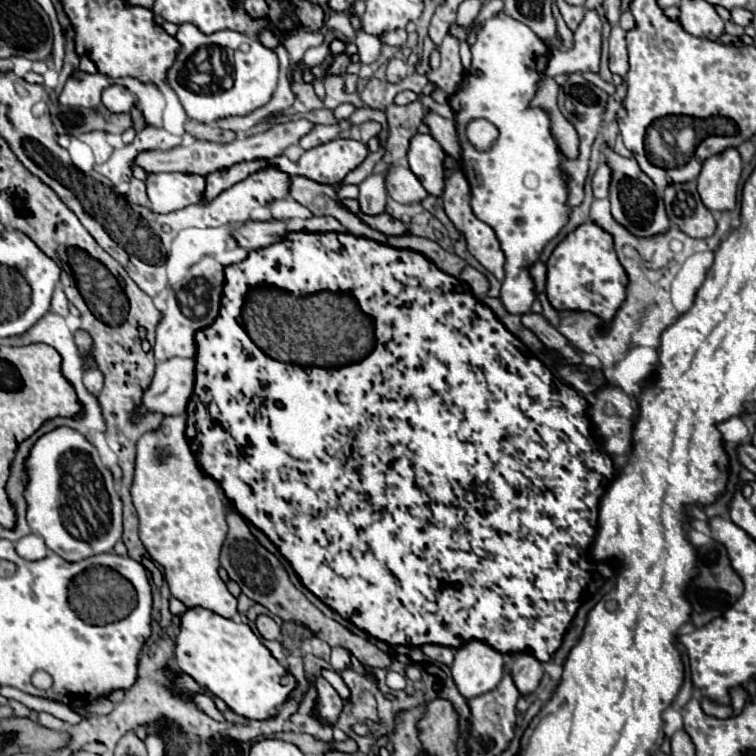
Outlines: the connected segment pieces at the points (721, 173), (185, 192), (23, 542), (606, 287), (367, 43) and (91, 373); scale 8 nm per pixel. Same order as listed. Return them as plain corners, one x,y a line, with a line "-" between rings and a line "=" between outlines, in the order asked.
725,150
723,154
715,154
703,162
703,170
697,176
697,190
703,204
709,210
733,210
737,204
737,184
741,178
741,158
737,150
=
147,174
147,196
151,210
169,214
191,204
199,204
205,198
205,178
199,174
=
27,534
21,540
15,542
15,550
21,558
25,560
39,560
45,558
49,554
43,538
39,538
39,534
=
585,222
585,224
577,226
571,234
567,234
567,238
563,242
559,242
555,246
555,250
551,252
551,256
547,260
547,298
549,298
551,306
557,312
591,312
591,314
595,314
601,320
601,328
599,328
601,332
607,332
617,310
625,302
627,282
629,282
627,272
621,266
621,262
615,254
615,248
613,248
613,236
595,222
=
359,30
355,44
357,44
357,48
359,48
359,52
357,52
357,54
359,54
359,60
361,60
363,64
371,64
371,62
375,62
375,60
379,58
381,42
379,42
377,36
371,36
371,34
=
91,366
91,370
87,370
83,374
83,384
91,394
97,394
103,388
103,374
99,374
99,370
95,370
95,366

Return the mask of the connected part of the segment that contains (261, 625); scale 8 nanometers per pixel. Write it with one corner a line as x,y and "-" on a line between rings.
259,616
255,620
255,626
259,630
259,634
265,638
265,640
279,640
281,638
281,628
275,624
273,618
269,616

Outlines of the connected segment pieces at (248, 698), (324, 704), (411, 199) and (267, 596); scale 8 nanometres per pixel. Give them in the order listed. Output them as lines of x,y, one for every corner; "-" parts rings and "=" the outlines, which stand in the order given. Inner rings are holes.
199,606
181,614
175,658
181,672
189,674
197,684
207,686
243,718
271,718
295,688
295,678
271,656
247,624
233,622
=
323,676
315,678
315,688
317,688
317,704
313,706
313,716
317,720
321,720
323,724
333,726
339,720
343,700
339,698
335,688
=
391,166
387,174
387,194
399,204
419,204
427,198
427,190
405,166
=
227,510
227,524
229,524
229,532
227,532
227,538
225,538
225,544
223,544
223,550
221,550
221,566
227,570
229,578
239,584
241,592
247,598
251,598
253,602
265,606
273,616
279,616
281,620
293,620
297,624
307,626
317,638
325,640
329,646
347,648
355,658
359,658
359,662
363,666
389,668
391,658
389,658
387,652
379,650
371,640
353,634
343,624
335,622
333,618
327,618
317,606
313,606
305,598
303,592
299,592
293,586
293,582
289,580
283,564
267,548
263,548
259,544
259,540
253,536
249,524
235,510

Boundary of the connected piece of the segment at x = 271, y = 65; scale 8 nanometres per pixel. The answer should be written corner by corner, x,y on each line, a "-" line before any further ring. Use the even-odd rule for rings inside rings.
181,24
175,38
181,42
181,50
167,74
167,82
193,120
215,122
227,116
241,116
269,102
279,78
279,58
275,50
263,46
257,38
235,30
217,30
213,34
203,34
193,24
-
199,48
209,50
209,62
213,68
203,84
197,84
195,78
187,78
187,60
195,56

